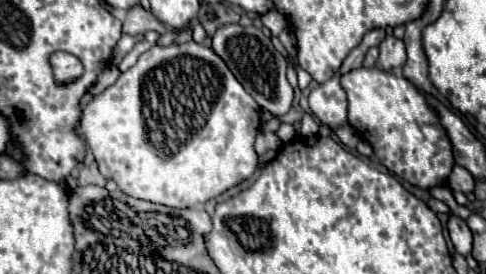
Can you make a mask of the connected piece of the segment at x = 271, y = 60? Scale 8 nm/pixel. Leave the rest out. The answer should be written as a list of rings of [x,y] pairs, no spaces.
[[[238,23],[222,25],[216,29],[212,37],[212,49],[220,59],[230,67],[234,77],[242,83],[242,87],[254,97],[254,101],[274,117],[282,117],[290,111],[294,89],[286,79],[286,61],[272,45],[270,37],[266,37],[256,27],[242,27]]]

